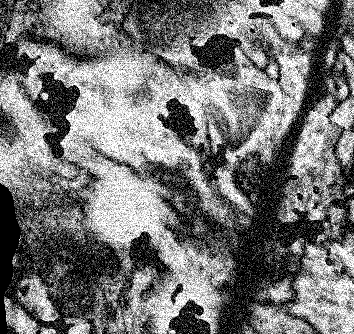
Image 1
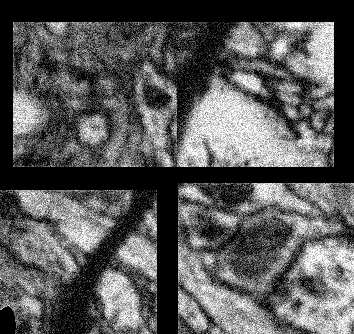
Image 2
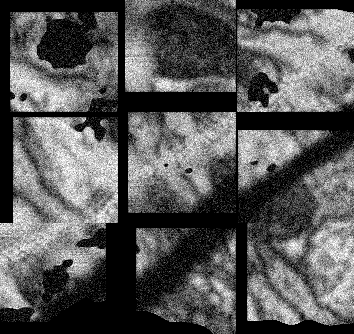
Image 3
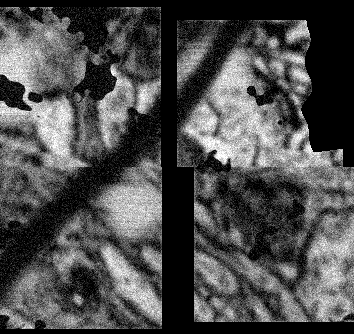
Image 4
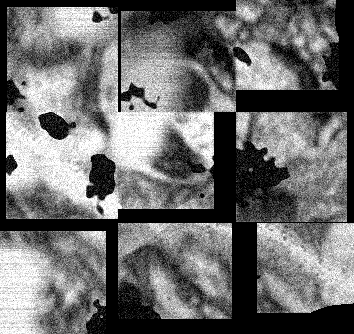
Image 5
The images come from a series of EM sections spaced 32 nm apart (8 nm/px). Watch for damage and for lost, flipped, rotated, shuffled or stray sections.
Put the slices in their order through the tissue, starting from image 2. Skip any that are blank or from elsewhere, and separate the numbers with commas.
2, 4, 5, 1, 3

